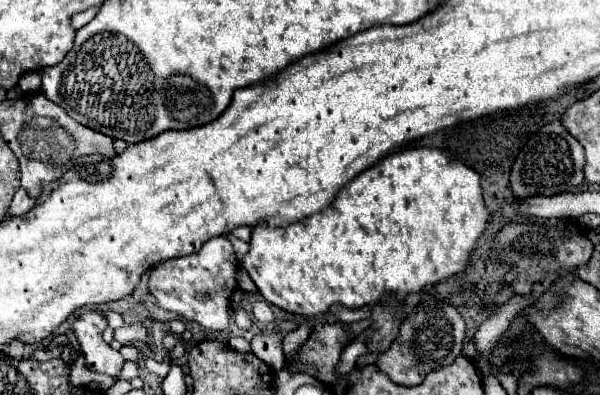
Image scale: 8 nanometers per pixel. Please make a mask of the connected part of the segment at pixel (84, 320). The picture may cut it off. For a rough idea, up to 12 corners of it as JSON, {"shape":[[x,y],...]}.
{"shape":[[79,315],[73,331],[87,369],[119,377],[125,359],[103,341],[105,317]]}

